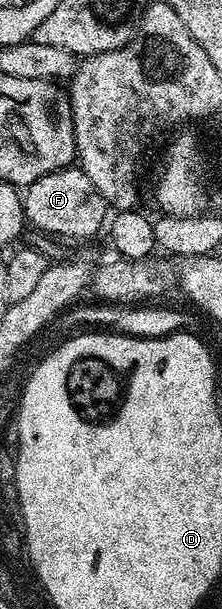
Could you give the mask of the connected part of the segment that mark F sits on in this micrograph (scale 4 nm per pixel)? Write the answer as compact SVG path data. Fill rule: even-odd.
M77 165L47 173L47 177L39 177L39 181L30 183L23 191L23 206L24 218L30 228L38 227L41 233L58 240L89 239L107 223L105 198L95 185L91 185L91 177L87 177L87 173L83 173Z

